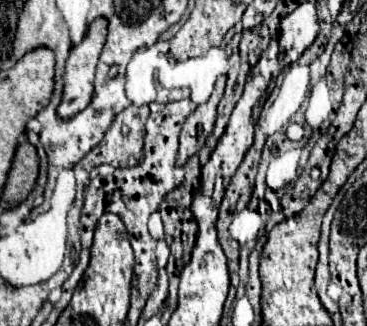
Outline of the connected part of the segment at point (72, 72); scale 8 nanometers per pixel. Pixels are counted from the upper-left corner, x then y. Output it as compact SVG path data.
M97 19L87 37L71 49L65 73L63 73L63 97L57 107L59 117L67 119L75 113L83 111L93 97L93 81L95 81L95 67L107 37L107 21Z

